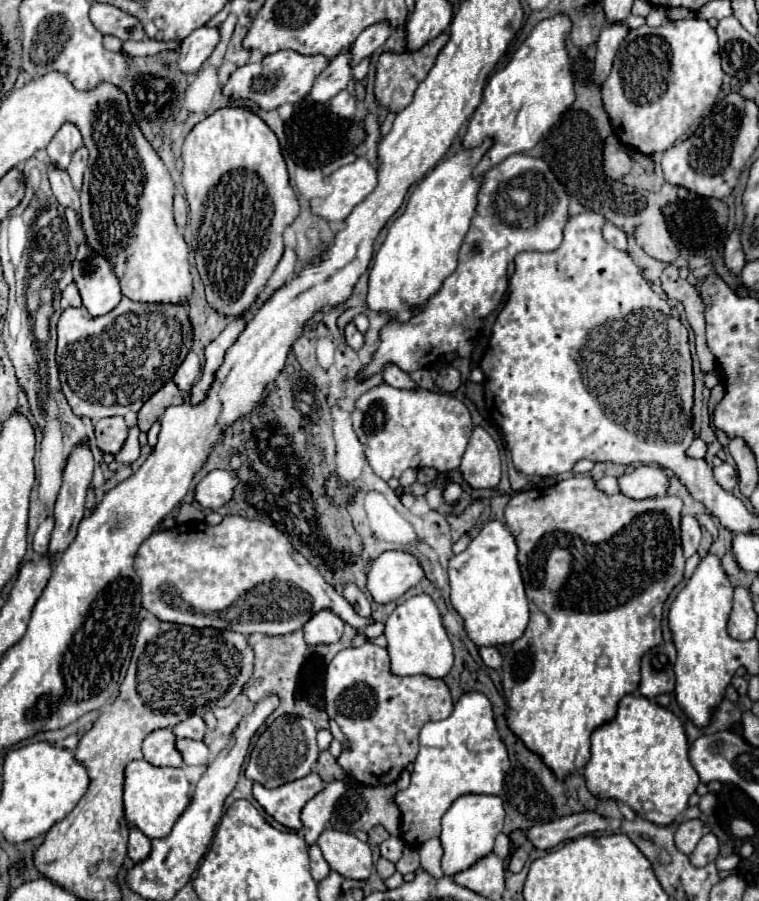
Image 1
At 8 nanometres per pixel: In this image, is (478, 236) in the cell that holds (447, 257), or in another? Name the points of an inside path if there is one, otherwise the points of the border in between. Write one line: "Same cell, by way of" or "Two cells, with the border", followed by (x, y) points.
Two cells, with the border (434, 295), (441, 288), (442, 282), (457, 269), (459, 251), (469, 232), (471, 221), (475, 218), (478, 197)

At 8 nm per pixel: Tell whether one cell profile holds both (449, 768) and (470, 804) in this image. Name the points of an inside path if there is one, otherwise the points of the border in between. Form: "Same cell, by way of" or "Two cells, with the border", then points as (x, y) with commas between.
Two cells, with the border (439, 838), (441, 834), (441, 819), (455, 799), (470, 794), (500, 796)

